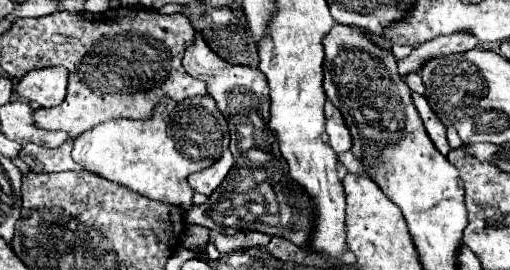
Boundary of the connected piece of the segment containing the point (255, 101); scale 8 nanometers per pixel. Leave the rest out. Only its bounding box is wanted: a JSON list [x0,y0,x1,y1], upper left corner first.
[184,34,312,248]

